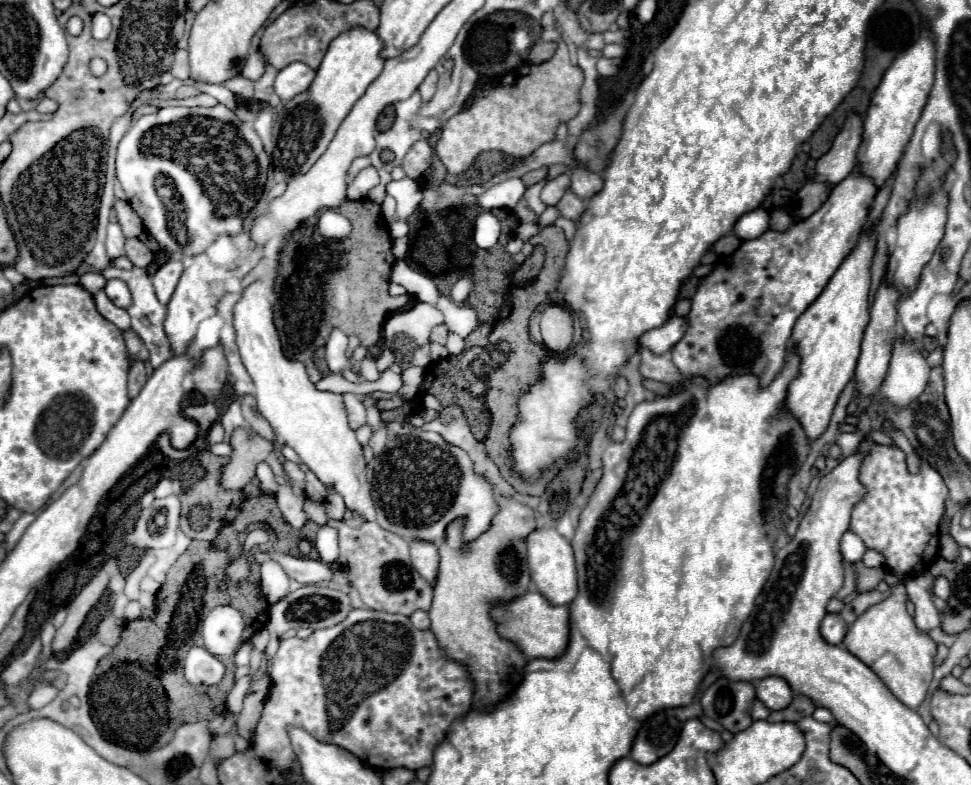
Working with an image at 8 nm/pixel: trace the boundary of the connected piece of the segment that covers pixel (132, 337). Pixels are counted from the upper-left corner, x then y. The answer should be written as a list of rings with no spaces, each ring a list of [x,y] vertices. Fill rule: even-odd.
[[[132,330],[124,332],[124,338],[126,338],[126,346],[128,346],[128,360],[130,360],[130,364],[136,362],[136,360],[148,360],[148,350],[144,348],[140,338]]]

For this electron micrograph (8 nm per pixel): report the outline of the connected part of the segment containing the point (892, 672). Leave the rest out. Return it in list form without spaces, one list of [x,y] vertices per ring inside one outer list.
[[[894,584],[892,594],[884,602],[870,606],[862,616],[858,616],[858,620],[848,628],[842,644],[850,654],[854,654],[872,672],[876,672],[886,688],[904,706],[916,710],[926,698],[928,686],[932,682],[936,644],[926,632],[916,628],[912,616],[906,612],[906,600],[908,594],[904,584]]]

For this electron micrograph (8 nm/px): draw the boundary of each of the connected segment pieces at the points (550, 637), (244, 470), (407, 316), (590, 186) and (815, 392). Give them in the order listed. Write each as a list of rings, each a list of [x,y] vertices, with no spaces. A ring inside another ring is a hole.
[[[530,590],[508,604],[496,604],[492,608],[492,618],[498,624],[498,634],[518,644],[518,648],[530,660],[532,658],[554,660],[556,656],[562,656],[568,648],[568,612],[570,612],[568,606],[550,606],[540,592]]]
[[[242,428],[232,432],[230,444],[234,446],[234,452],[222,470],[220,486],[224,490],[242,490],[256,476],[256,466],[268,458],[274,446],[258,434],[248,436]]]
[[[418,302],[416,306],[412,306],[410,310],[404,312],[396,312],[392,318],[388,318],[388,322],[384,324],[384,350],[380,354],[380,358],[376,360],[378,370],[384,372],[388,366],[398,364],[402,368],[406,366],[424,366],[430,362],[430,352],[428,352],[428,344],[430,344],[430,332],[434,326],[442,324],[442,312],[426,302]]]
[[[574,166],[572,168],[570,182],[572,182],[570,188],[574,190],[574,194],[578,194],[584,200],[594,196],[602,188],[602,176],[596,174],[596,172],[590,172],[590,170],[582,168],[582,166]]]
[[[874,230],[862,232],[858,246],[842,262],[842,266],[826,284],[824,292],[806,308],[792,330],[790,342],[800,356],[800,370],[798,376],[788,384],[784,408],[800,422],[812,442],[826,432],[836,400],[856,370],[862,334],[870,320],[868,290],[874,242]]]

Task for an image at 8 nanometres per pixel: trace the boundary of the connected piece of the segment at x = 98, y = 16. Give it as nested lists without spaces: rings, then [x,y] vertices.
[[[96,12],[92,16],[92,36],[98,34],[98,38],[106,38],[106,34],[110,34],[110,32],[112,32],[110,18],[106,14],[102,14],[102,12]]]

